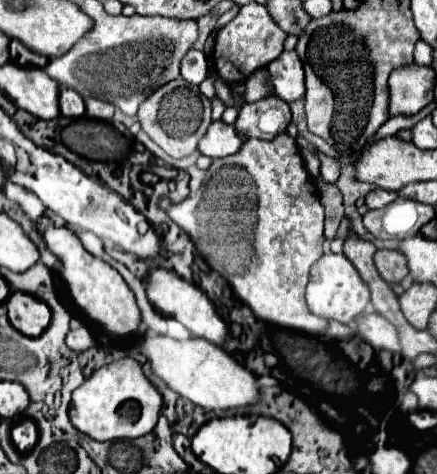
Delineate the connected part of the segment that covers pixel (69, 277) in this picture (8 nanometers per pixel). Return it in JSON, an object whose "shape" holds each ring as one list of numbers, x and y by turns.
{"shape":[[40,216,36,220,36,228,42,234,48,250,60,260,62,276,70,288,74,302,98,324,102,324,114,336,136,334,140,324,140,310,136,306,134,294,124,282,124,278,104,260,92,256,80,242,80,238,68,230,66,226,56,226,48,216]]}

